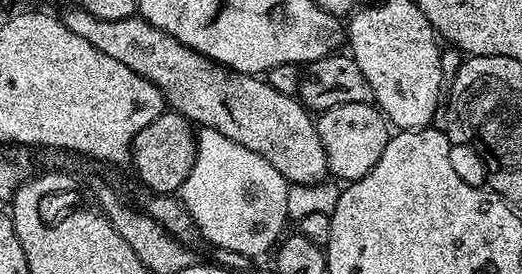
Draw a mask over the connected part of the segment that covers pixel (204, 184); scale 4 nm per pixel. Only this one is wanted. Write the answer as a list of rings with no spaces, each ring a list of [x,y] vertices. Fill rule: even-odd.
[[[211,128],[201,129],[196,137],[195,162],[180,189],[180,204],[185,215],[186,212],[190,215],[199,234],[208,243],[215,244],[218,250],[235,251],[251,258],[258,258],[266,251],[269,253],[287,231],[286,211],[290,208],[291,185],[282,177],[280,170],[272,166],[272,162],[264,162],[260,154],[252,154],[252,150],[240,146],[240,142],[232,142],[232,138],[224,138],[224,134]]]

